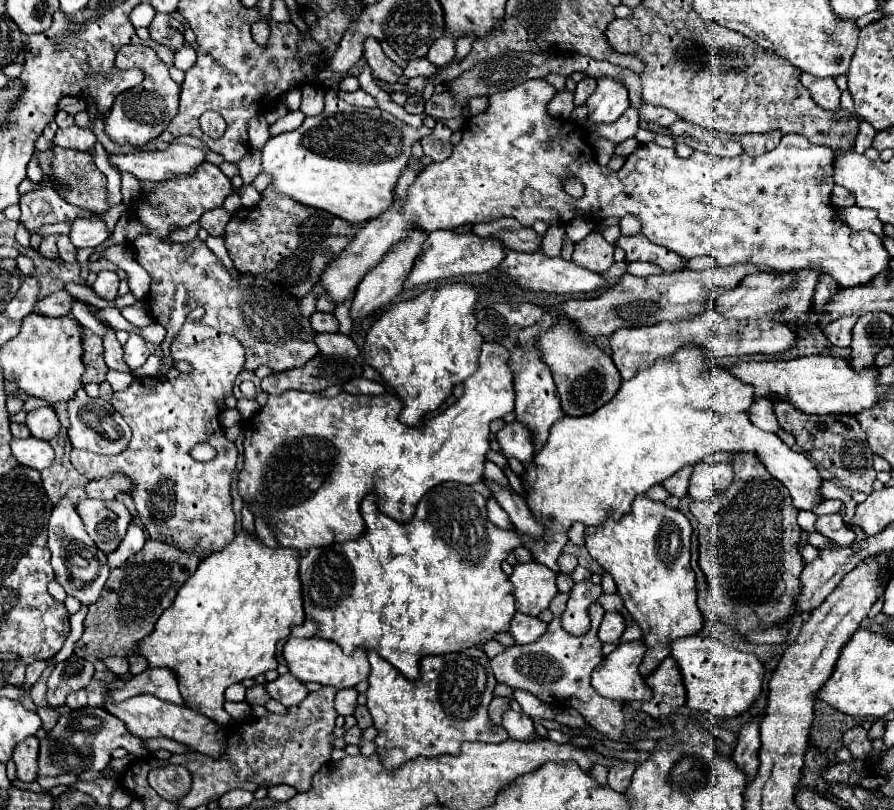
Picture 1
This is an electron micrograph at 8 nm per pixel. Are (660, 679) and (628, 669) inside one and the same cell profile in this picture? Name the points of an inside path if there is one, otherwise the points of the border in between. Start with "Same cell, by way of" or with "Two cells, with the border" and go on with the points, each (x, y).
Two cells, with the border (630, 703), (632, 701), (637, 700), (646, 702), (652, 698), (652, 690), (651, 688), (649, 688), (649, 685), (645, 682), (645, 678)

